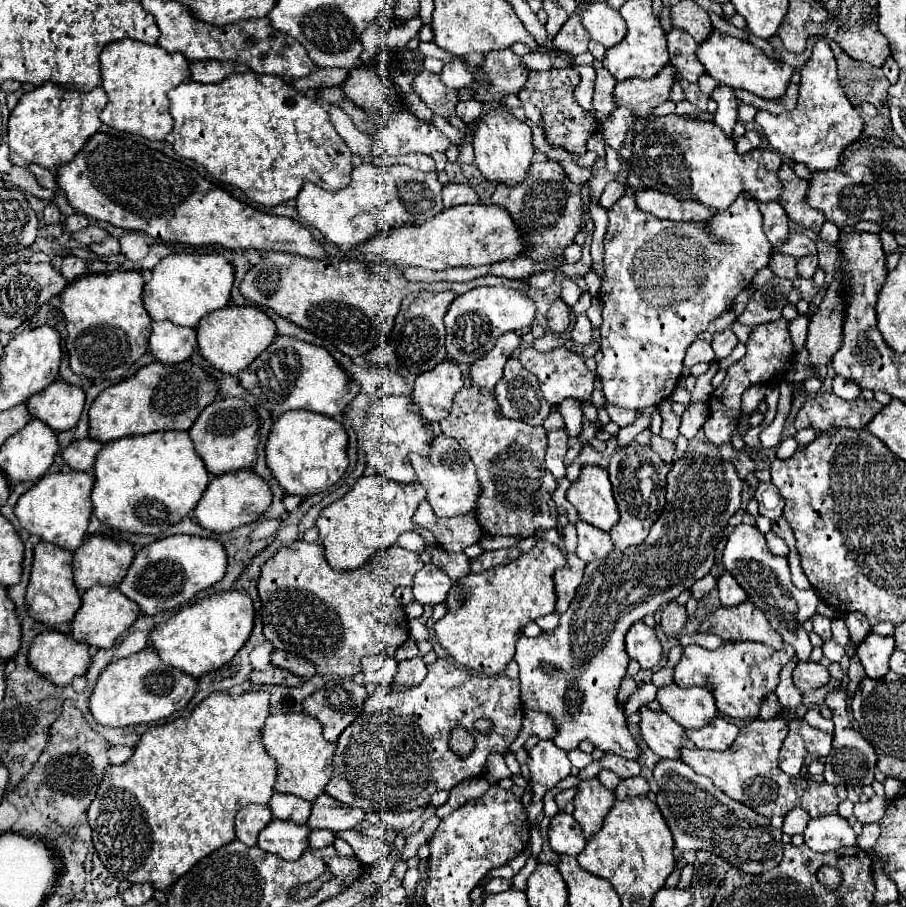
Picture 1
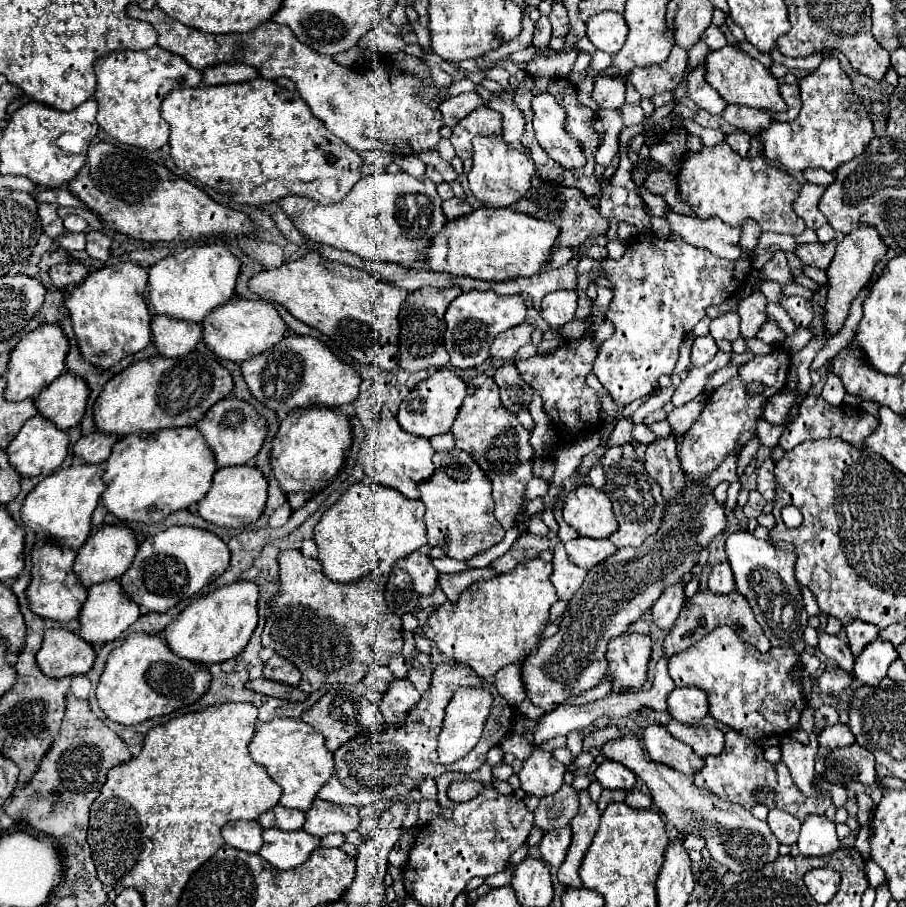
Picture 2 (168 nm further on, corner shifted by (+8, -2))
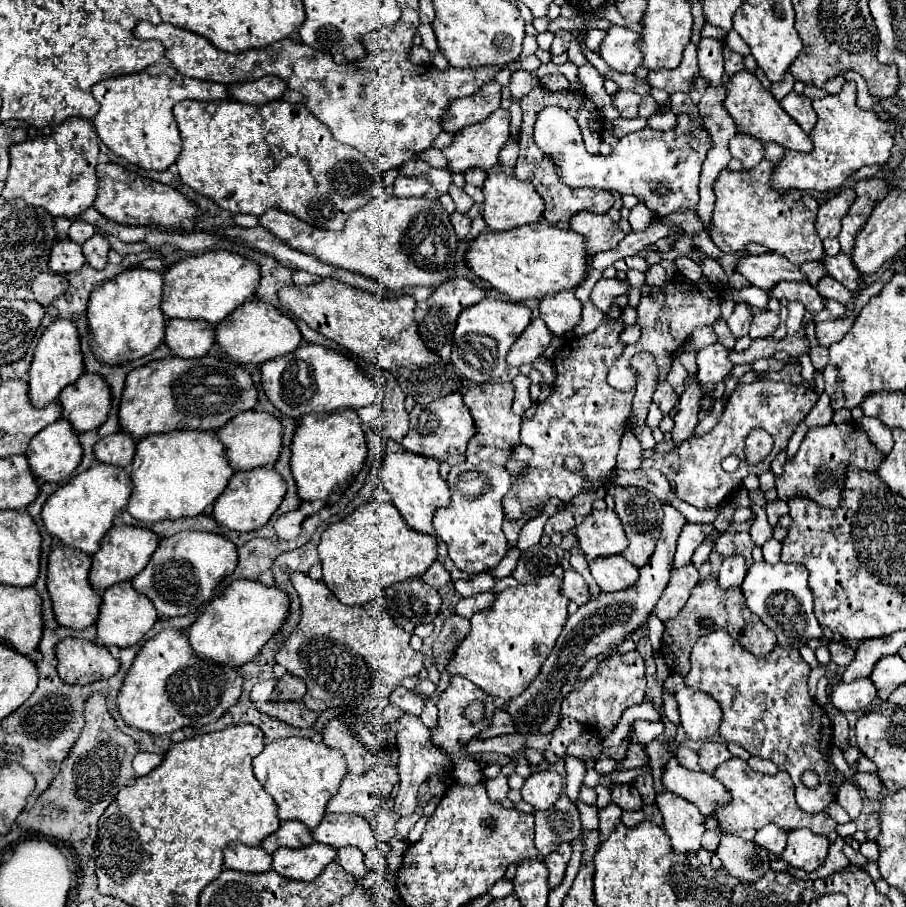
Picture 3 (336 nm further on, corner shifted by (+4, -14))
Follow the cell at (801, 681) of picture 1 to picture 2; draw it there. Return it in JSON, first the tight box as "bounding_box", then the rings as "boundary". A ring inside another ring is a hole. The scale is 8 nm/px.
{"bounding_box":[817,670,853,694],"boundary":[[[835,670],[835,672],[823,672],[819,678],[817,678],[817,688],[825,694],[837,694],[841,690],[845,690],[849,684],[851,684],[853,676],[847,674],[847,672],[841,672],[841,670]]]}

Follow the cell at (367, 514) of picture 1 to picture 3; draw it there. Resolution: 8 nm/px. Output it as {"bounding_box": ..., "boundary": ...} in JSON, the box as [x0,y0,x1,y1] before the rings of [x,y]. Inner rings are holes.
{"bounding_box":[319,502,437,606],"boundary":[[[367,502],[359,506],[353,514],[343,518],[341,522],[331,524],[319,544],[319,558],[323,566],[323,582],[329,586],[329,590],[339,598],[339,602],[347,606],[365,604],[367,600],[377,600],[385,597],[385,591],[391,584],[417,578],[427,572],[427,568],[437,560],[437,538],[435,536],[421,536],[413,532],[403,520],[397,508],[391,502]]]}

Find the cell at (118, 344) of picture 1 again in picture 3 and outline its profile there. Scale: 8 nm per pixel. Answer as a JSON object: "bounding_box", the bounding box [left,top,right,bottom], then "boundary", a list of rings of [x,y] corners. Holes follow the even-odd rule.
{"bounding_box":[87,268,165,364],"boundary":[[[125,268],[115,278],[91,292],[87,318],[91,328],[91,348],[105,364],[125,364],[151,354],[165,336],[165,316],[161,312],[163,274],[145,268]]]}

